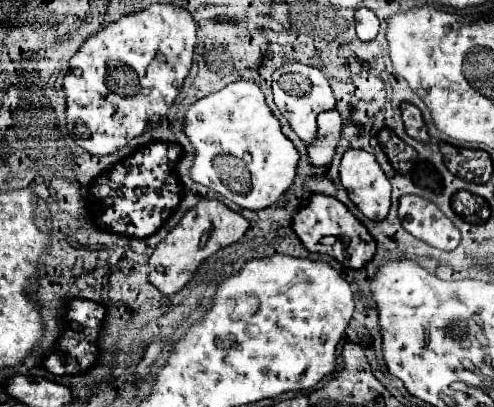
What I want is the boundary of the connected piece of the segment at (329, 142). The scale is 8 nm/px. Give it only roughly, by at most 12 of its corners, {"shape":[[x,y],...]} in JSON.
{"shape":[[337,110],[319,114],[317,140],[307,146],[313,166],[333,160],[343,120]]}

